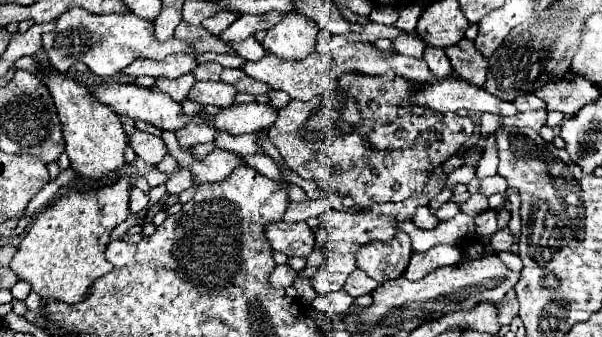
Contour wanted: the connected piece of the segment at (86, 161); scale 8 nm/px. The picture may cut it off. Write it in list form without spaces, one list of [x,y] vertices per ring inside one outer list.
[[[46,70],[40,74],[40,80],[48,86],[52,100],[58,110],[58,118],[62,122],[62,134],[66,140],[66,154],[70,158],[72,170],[88,182],[102,180],[112,174],[120,174],[120,170],[126,164],[124,150],[126,150],[126,134],[122,130],[122,124],[116,116],[116,112],[94,100],[88,88],[84,84],[74,82],[66,74],[60,74],[56,70]]]

